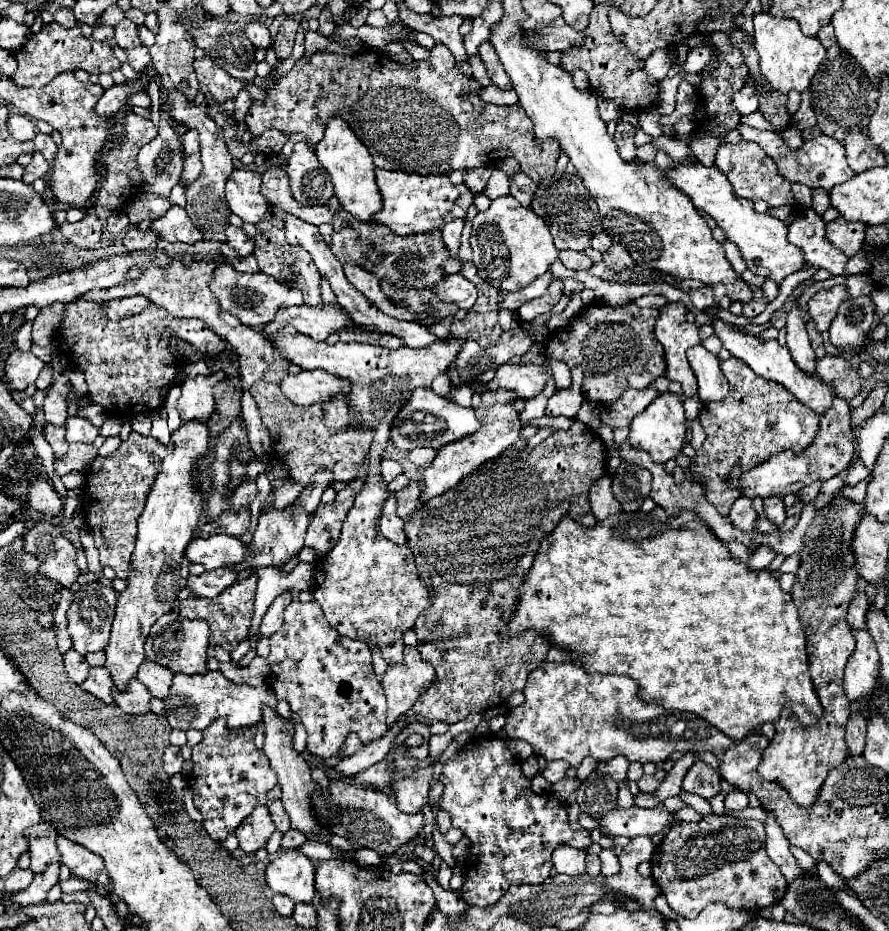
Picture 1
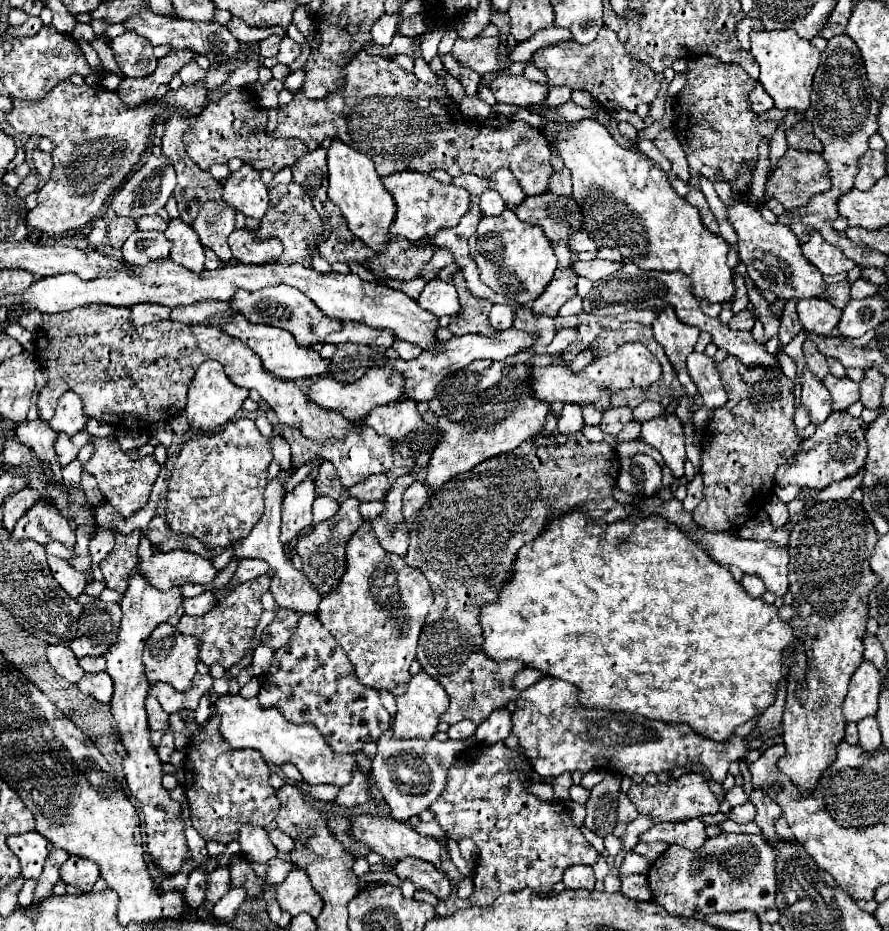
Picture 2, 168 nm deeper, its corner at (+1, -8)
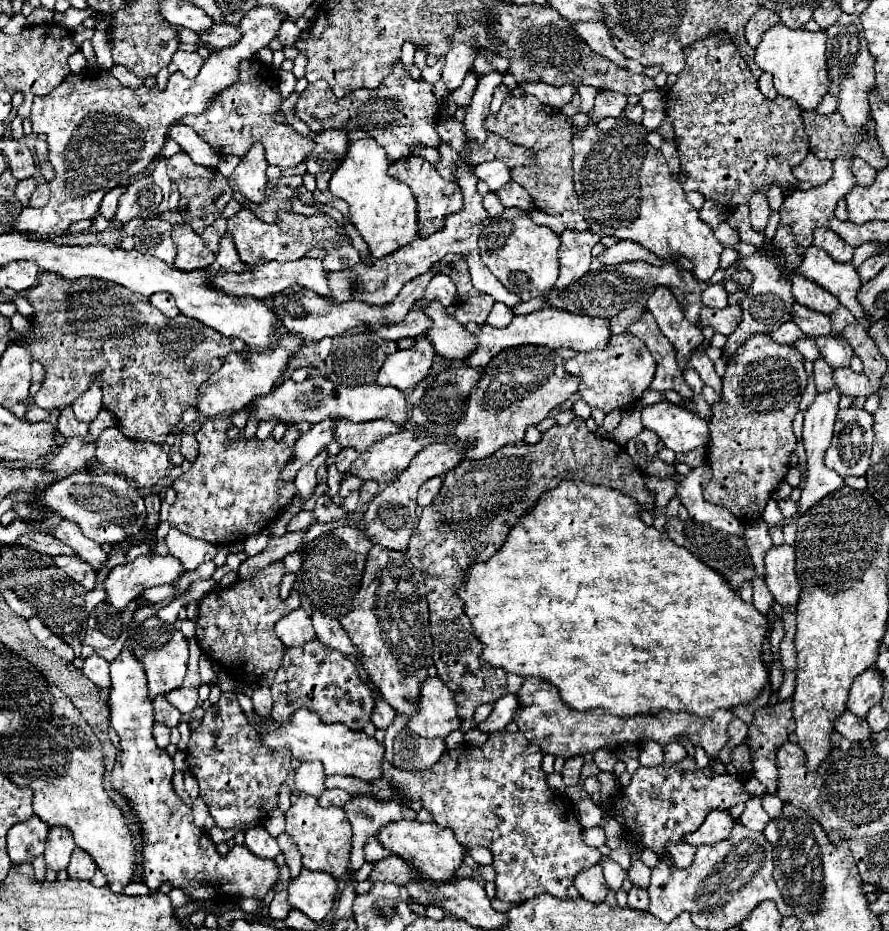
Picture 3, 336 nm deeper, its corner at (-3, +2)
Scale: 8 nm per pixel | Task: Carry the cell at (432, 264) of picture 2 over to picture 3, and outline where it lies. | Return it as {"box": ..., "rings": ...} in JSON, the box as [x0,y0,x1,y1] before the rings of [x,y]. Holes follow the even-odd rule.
{"box":[272,263,438,341],"rings":[[[438,263],[432,265],[426,273],[414,277],[412,281],[408,281],[402,291],[398,293],[398,297],[392,303],[386,305],[370,305],[364,301],[346,301],[346,303],[336,303],[330,299],[324,299],[320,295],[316,295],[316,291],[310,289],[298,289],[292,293],[276,293],[272,297],[274,301],[274,311],[276,315],[282,319],[282,325],[286,327],[286,331],[308,339],[308,341],[320,341],[322,337],[334,337],[340,335],[352,327],[364,327],[364,325],[382,325],[382,323],[396,323],[400,319],[404,319],[404,315],[412,309],[412,305],[424,297],[424,287],[428,285],[428,281],[436,275],[438,271]]]}

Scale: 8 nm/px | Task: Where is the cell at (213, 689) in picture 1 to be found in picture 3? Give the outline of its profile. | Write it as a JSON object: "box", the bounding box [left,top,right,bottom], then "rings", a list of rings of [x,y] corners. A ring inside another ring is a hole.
{"box":[250,707,384,781],"rings":[[[306,707],[296,709],[288,721],[276,721],[272,715],[262,717],[256,711],[254,711],[254,719],[256,721],[250,725],[256,729],[262,745],[270,751],[290,749],[292,759],[300,763],[322,761],[326,775],[350,775],[366,781],[380,777],[380,761],[384,757],[384,747],[380,747],[376,739],[368,737],[364,731],[350,731],[342,723],[328,725],[320,721],[320,717],[314,711]]]}

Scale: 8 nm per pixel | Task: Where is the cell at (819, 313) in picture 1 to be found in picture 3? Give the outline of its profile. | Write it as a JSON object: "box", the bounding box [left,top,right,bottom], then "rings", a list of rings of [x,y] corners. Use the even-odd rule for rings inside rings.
{"box":[792,279,840,315],"rings":[[[794,279],[792,293],[800,305],[824,315],[834,313],[840,305],[832,293],[824,291],[822,287],[816,287],[816,283],[810,283],[810,279]]]}

